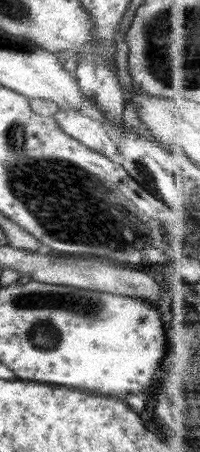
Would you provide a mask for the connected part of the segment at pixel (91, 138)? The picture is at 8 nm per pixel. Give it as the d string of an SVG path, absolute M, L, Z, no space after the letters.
M58 109L53 118L64 133L80 141L82 145L94 149L96 153L101 153L113 163L122 164L123 158L117 142L110 139L100 121L90 119L78 111L64 111L64 109Z

